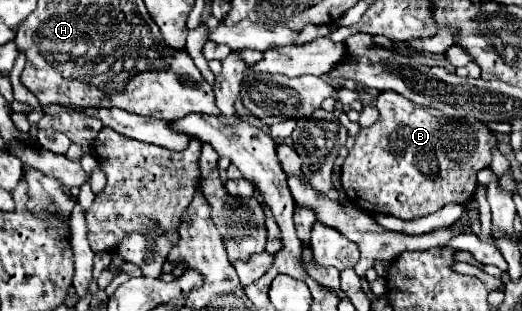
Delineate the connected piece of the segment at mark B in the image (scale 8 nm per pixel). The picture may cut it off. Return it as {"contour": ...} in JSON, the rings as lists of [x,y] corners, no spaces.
{"contour":[[[381,91],[375,107],[379,109],[379,119],[373,127],[361,129],[351,147],[341,173],[341,183],[347,199],[367,213],[385,211],[402,220],[412,220],[423,215],[431,215],[443,209],[447,203],[469,203],[475,199],[477,173],[479,169],[491,165],[491,149],[499,145],[495,133],[479,121],[453,119],[437,109],[425,109],[409,103],[403,95],[395,91]]]}

